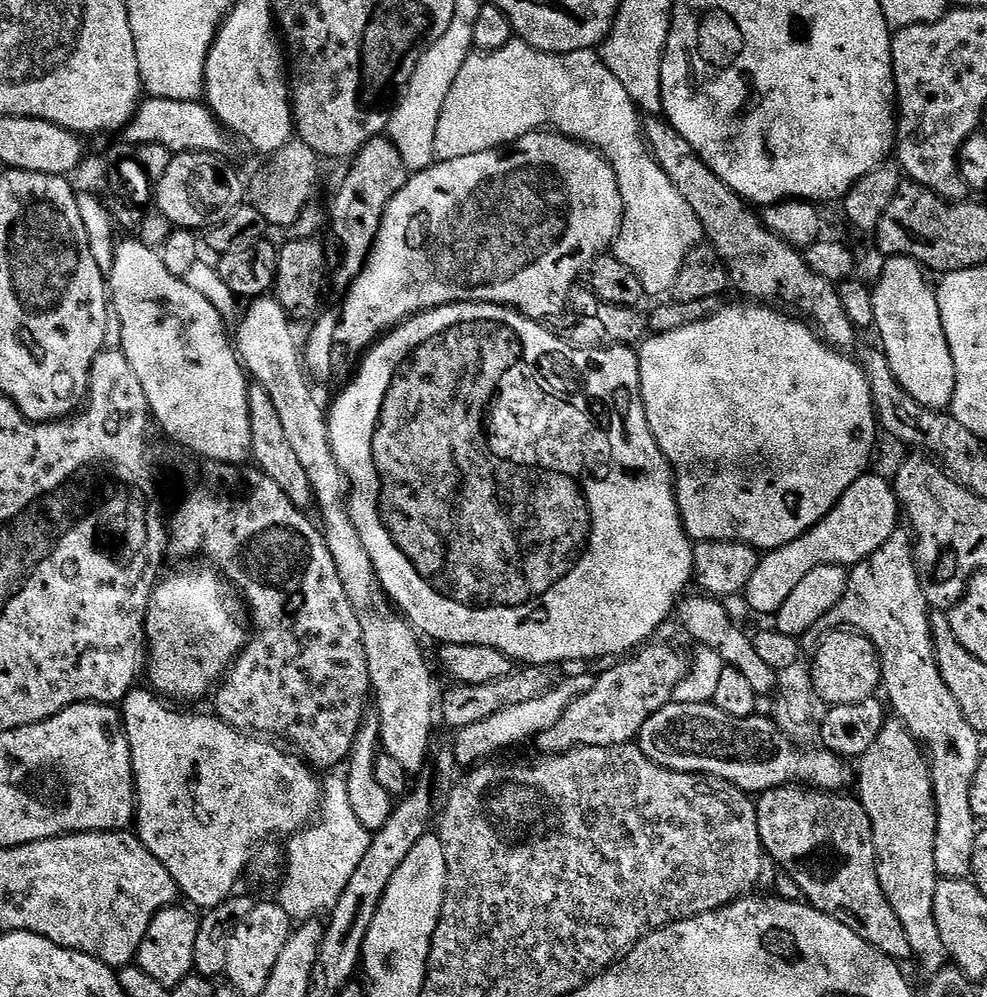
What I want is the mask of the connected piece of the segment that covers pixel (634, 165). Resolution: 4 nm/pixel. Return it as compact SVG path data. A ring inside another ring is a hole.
M516 38L511 44L502 46L502 50L469 56L458 78L454 78L454 86L450 86L446 106L442 106L434 150L437 161L466 158L466 154L482 154L486 150L502 148L526 134L541 130L551 130L561 136L569 136L571 140L579 140L608 159L618 178L624 202L624 225L614 245L614 255L638 274L638 280L649 297L671 293L682 266L705 239L704 227L694 210L690 210L690 202L678 194L678 186L666 178L666 170L658 166L648 149L642 116L635 102L595 51L578 50L570 54L540 52Z

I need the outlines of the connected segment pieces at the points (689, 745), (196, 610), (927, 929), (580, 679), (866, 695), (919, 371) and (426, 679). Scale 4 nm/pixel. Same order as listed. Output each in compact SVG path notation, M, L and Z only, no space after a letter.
M671 703L665 706L662 710L658 710L658 714L654 714L648 720L646 726L642 728L638 737L638 746L642 750L642 754L646 754L646 758L650 758L654 762L658 762L658 766L669 768L670 770L678 770L679 772L699 772L701 776L716 776L719 780L725 780L734 785L735 788L742 789L743 792L749 794L759 794L762 792L769 792L775 788L787 788L789 786L807 786L813 790L827 792L829 794L840 794L845 791L844 788L848 783L853 783L854 772L847 768L845 757L836 756L827 750L819 750L820 752L808 752L812 750L805 750L801 745L793 743L785 736L775 719L769 718L768 720L763 714L754 716L747 716L746 718L734 718L730 714L726 714L722 710L718 710L713 703L706 704L678 704Z
M184 566L181 572L176 572L173 576L165 575L163 579L157 583L156 589L152 591L150 598L150 606L146 614L146 622L144 623L144 635L146 637L147 647L152 647L152 673L149 674L147 683L150 685L151 691L159 694L161 697L172 700L200 700L204 695L213 691L217 682L223 681L226 673L236 662L236 657L244 651L246 641L249 639L250 632L246 627L246 608L242 603L241 597L237 595L231 584L220 575L215 567L208 568L188 568L192 566Z
M892 718L885 723L874 746L859 757L858 764L858 799L870 818L882 894L886 894L886 902L890 902L894 914L898 914L898 922L902 922L902 930L906 930L914 960L925 968L925 973L938 972L949 963L950 957L934 918L938 879L934 866L936 803L927 755L908 733L904 722Z
M586 672L578 676L561 679L556 688L547 692L542 698L536 698L531 702L522 702L521 705L510 706L507 710L502 710L499 714L491 715L490 718L482 722L473 724L473 726L464 727L457 731L456 744L452 746L452 751L456 756L457 763L465 768L473 767L492 754L514 746L526 739L533 739L550 730L562 718L565 710L583 694L590 693L596 685L596 676L593 673Z
M855 630L829 632L819 641L810 667L813 686L828 706L862 704L877 695L882 684L880 655L866 637Z
M894 256L887 263L880 281L872 288L876 319L874 328L875 331L880 331L880 340L884 343L882 345L884 357L888 359L890 370L902 386L902 390L906 390L906 394L910 394L914 402L918 402L924 408L947 409L954 398L956 371L954 358L950 354L950 346L946 342L946 332L942 330L942 314L938 310L936 288L928 285L927 278L929 277L918 262L905 256Z
M257 298L247 305L246 311L239 317L235 329L237 332L234 332L234 347L247 375L260 384L266 394L270 394L286 438L295 456L301 460L306 478L310 478L315 503L320 503L320 512L324 515L324 541L334 558L334 566L338 566L338 578L342 578L342 586L346 586L346 594L362 626L362 642L372 683L371 695L374 697L374 708L380 711L378 740L384 743L383 751L397 760L402 770L416 774L423 770L428 760L432 723L438 720L436 680L420 649L421 637L417 629L399 611L390 607L380 579L376 577L374 562L370 562L370 556L362 546L362 538L358 538L358 530L354 530L354 522L348 513L350 485L344 469L338 466L332 453L325 409L320 409L315 394L308 389L309 377L302 363L302 348L296 345L291 323L293 321L288 313L275 299Z

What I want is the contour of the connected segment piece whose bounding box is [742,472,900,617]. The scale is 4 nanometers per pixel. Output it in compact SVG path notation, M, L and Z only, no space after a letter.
M874 472L864 473L859 476L846 490L846 494L837 502L835 507L819 521L809 532L804 532L793 542L787 543L786 546L769 549L760 559L758 569L754 570L754 575L747 583L742 596L746 598L749 608L756 614L762 616L774 616L782 603L790 598L791 591L803 581L811 570L817 569L822 565L838 565L843 568L852 568L860 564L875 550L880 549L886 541L890 539L897 531L898 518L900 519L899 500L896 497L895 489L888 481Z

